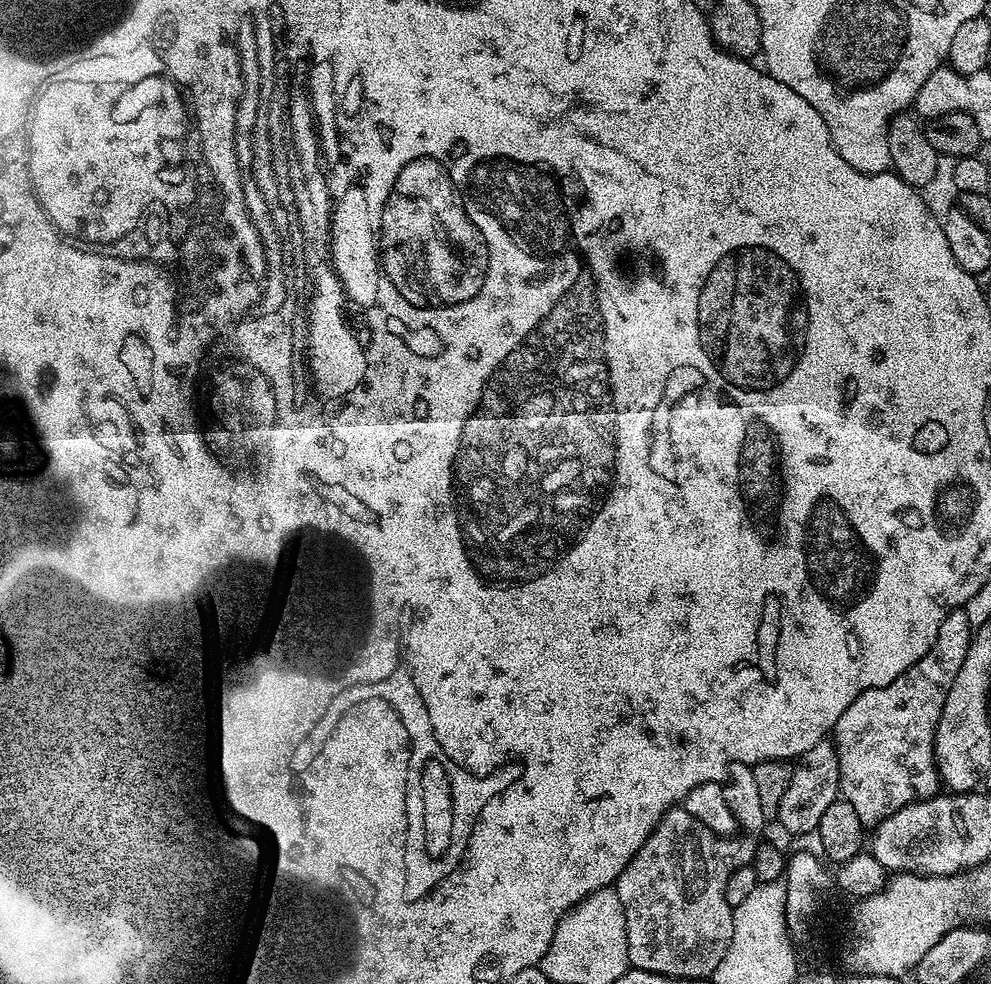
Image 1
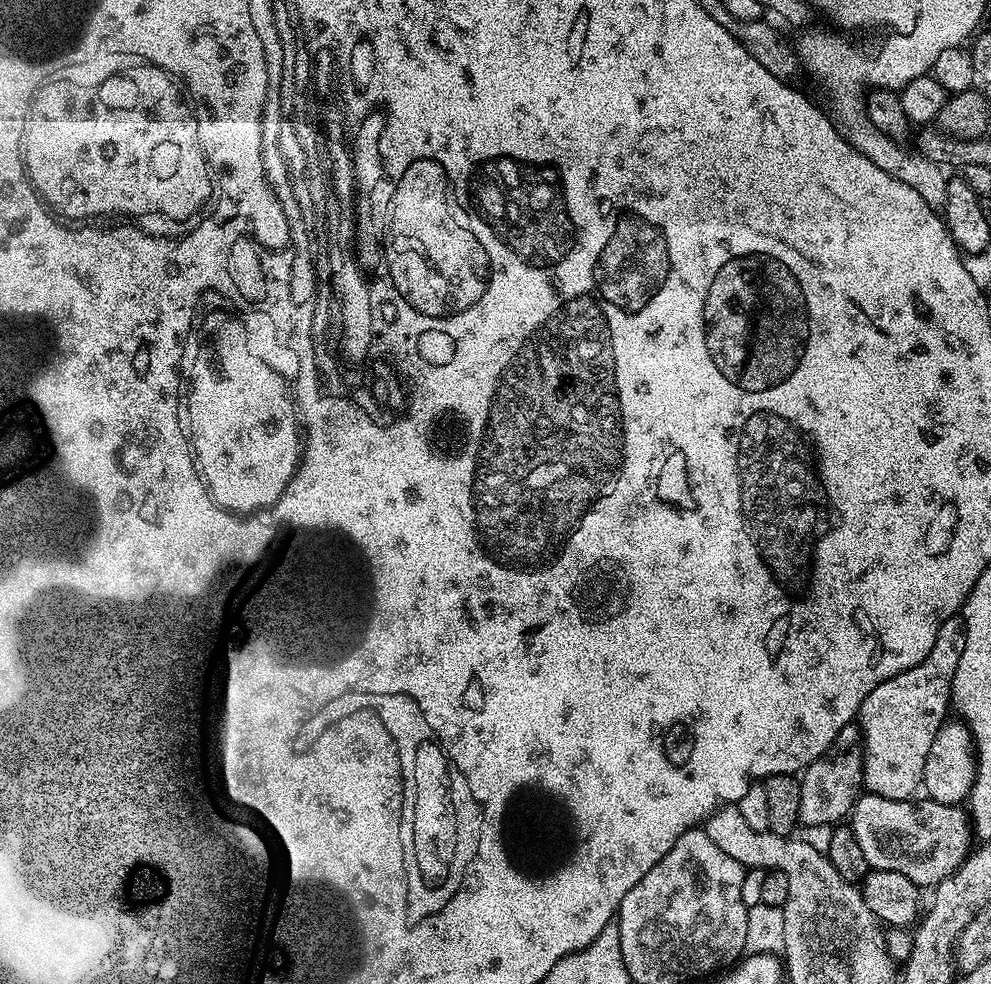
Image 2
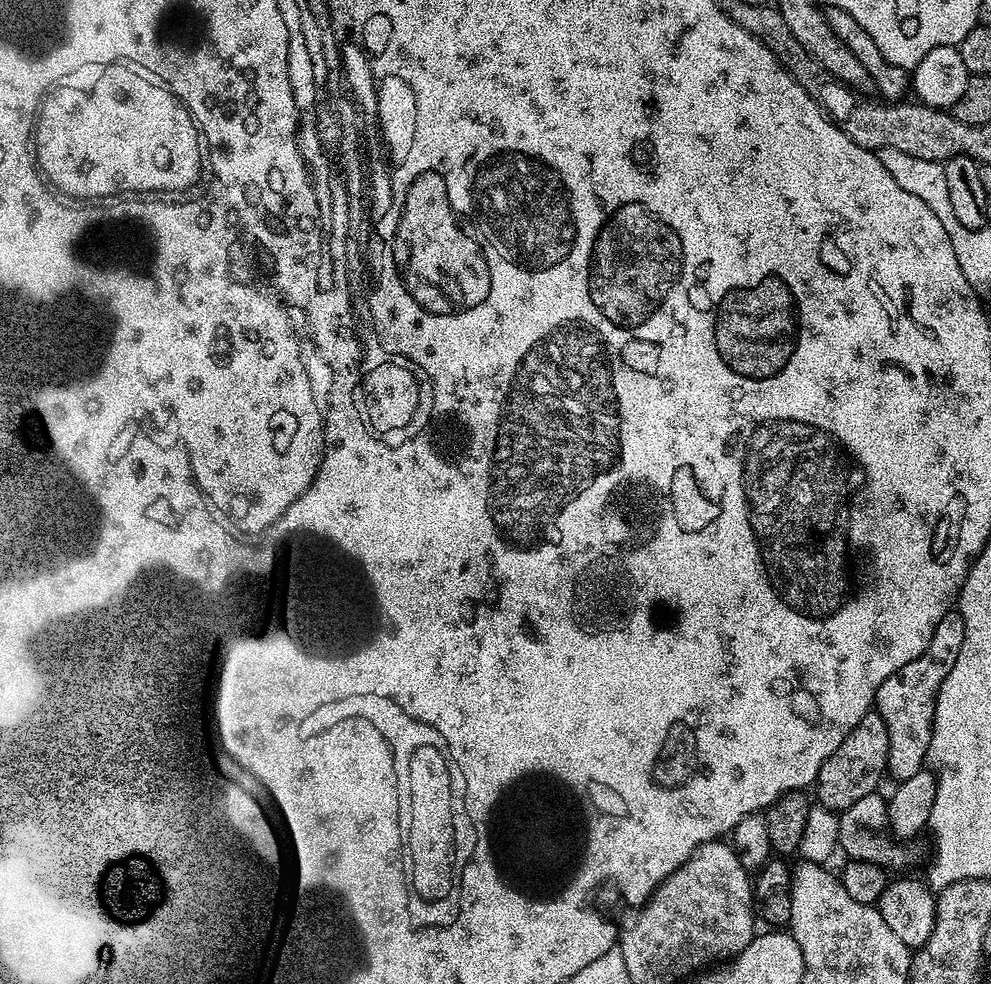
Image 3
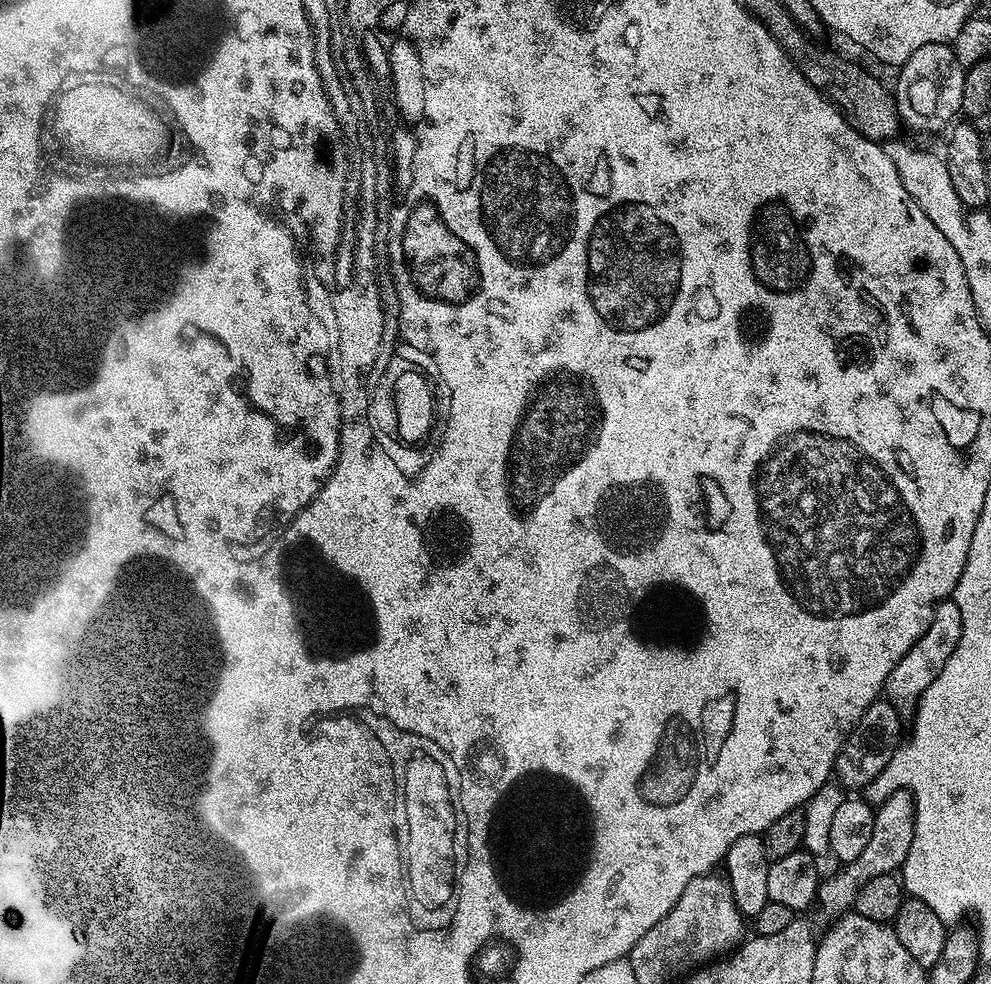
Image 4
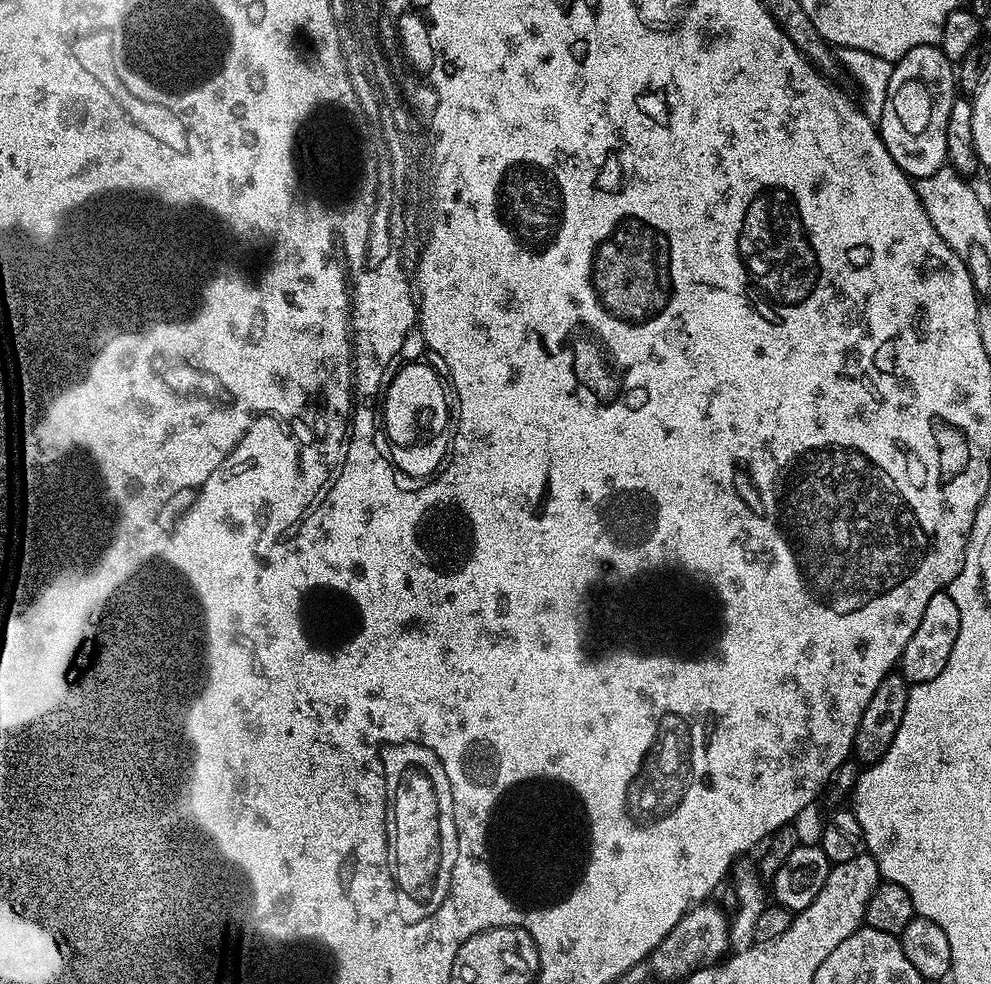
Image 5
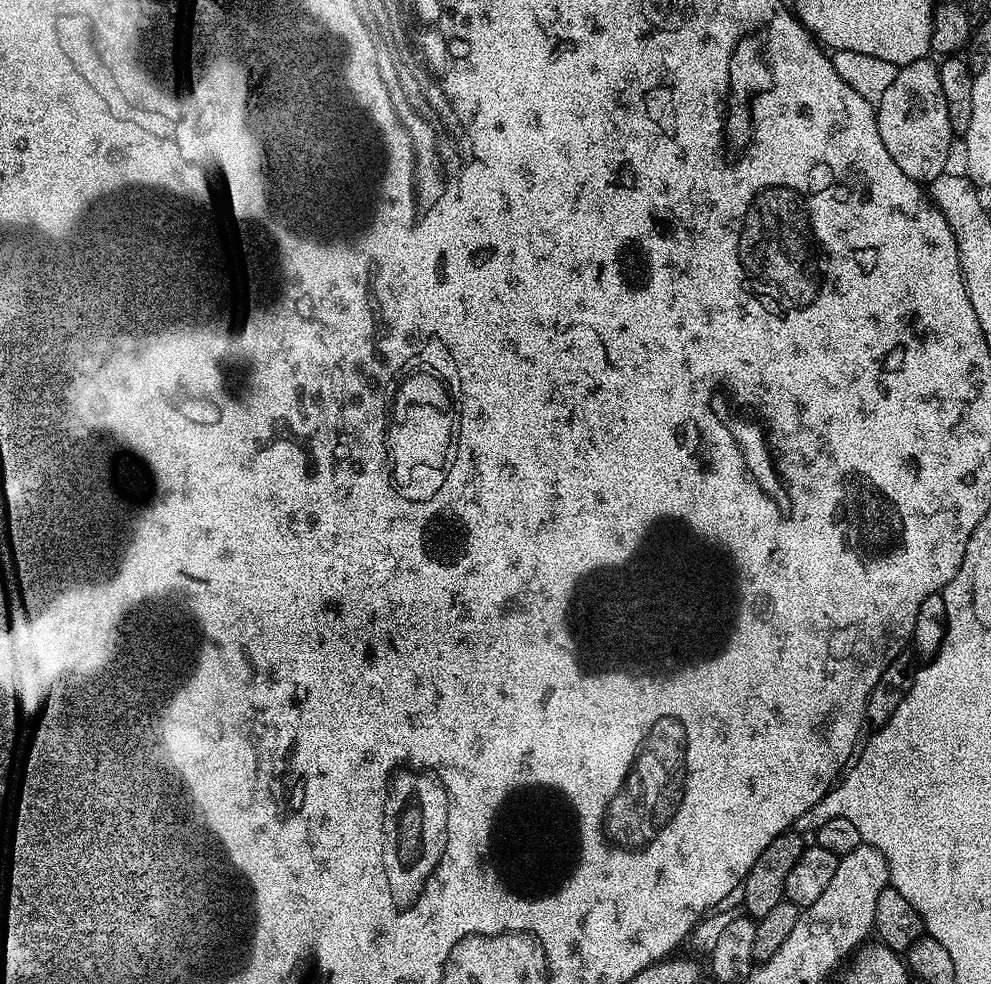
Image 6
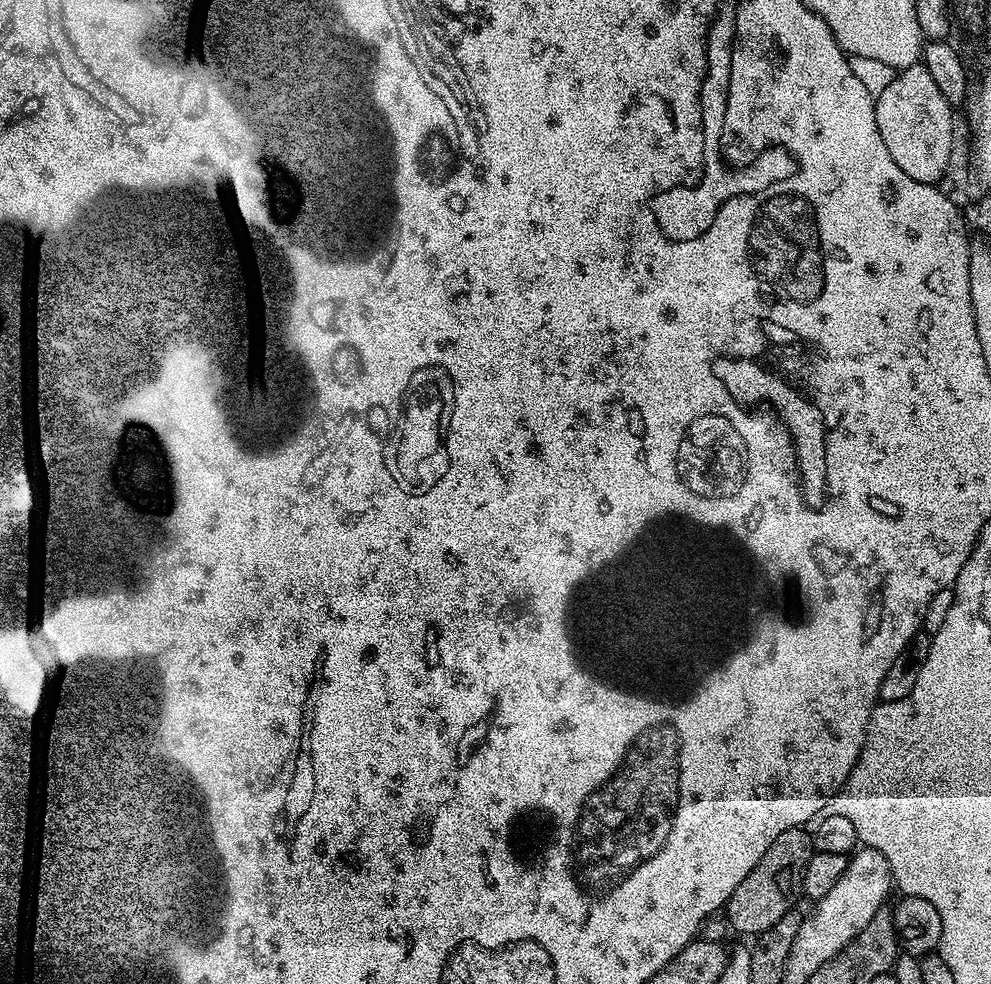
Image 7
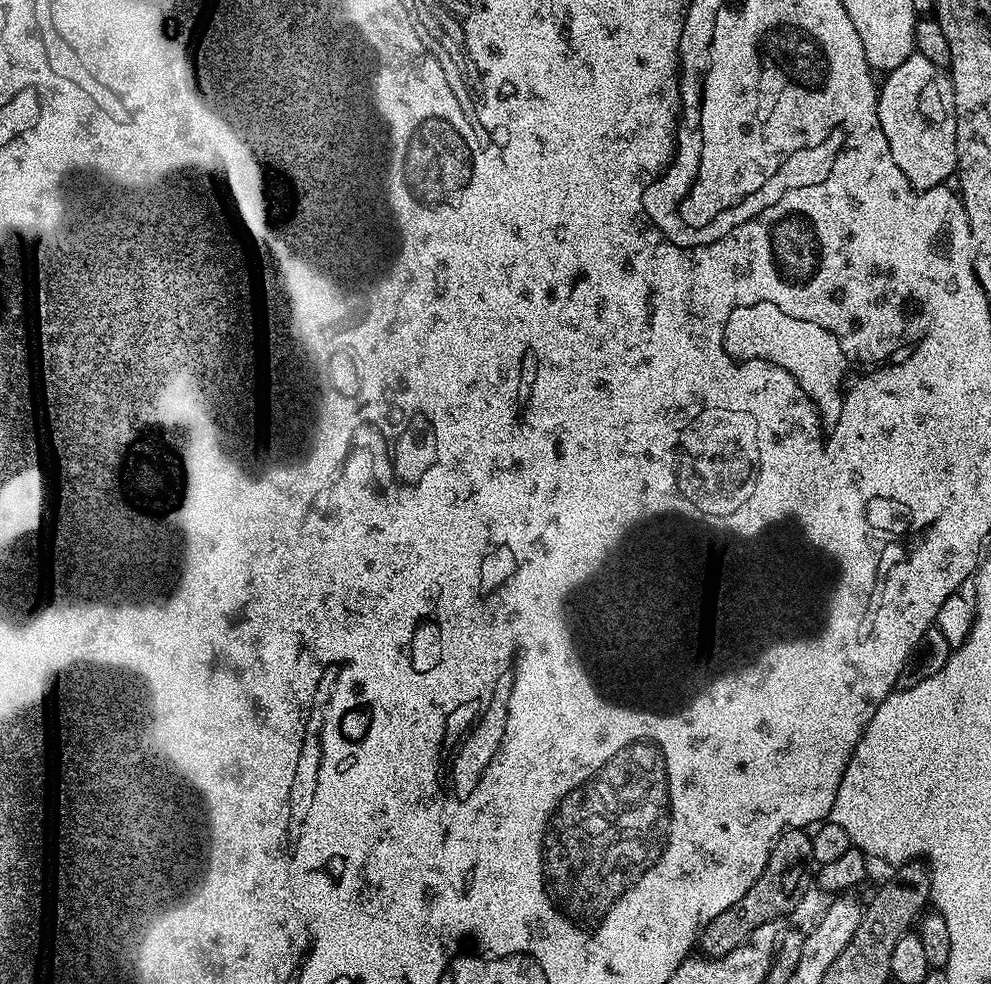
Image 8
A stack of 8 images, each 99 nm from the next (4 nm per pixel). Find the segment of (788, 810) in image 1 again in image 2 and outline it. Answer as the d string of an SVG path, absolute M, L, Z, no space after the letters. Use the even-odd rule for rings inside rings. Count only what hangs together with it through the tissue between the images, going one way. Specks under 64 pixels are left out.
M855 723L847 724L838 734L831 749L809 764L799 777L800 797L798 798L799 823L820 828L823 824L836 826L851 813L852 807L862 795L864 788L864 749L860 729Z

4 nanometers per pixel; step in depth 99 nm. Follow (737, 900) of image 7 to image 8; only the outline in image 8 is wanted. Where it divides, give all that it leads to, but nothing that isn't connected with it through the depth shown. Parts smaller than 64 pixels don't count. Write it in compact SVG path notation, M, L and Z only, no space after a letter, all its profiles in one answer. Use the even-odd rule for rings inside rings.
M790 828L783 832L772 847L770 858L766 862L766 870L750 886L750 890L730 910L718 914L702 929L702 948L705 956L724 956L730 950L734 950L748 935L758 926L762 926L771 920L784 918L787 912L796 908L796 903L804 896L804 887L814 872L814 861L812 858L812 837L807 831L799 828Z

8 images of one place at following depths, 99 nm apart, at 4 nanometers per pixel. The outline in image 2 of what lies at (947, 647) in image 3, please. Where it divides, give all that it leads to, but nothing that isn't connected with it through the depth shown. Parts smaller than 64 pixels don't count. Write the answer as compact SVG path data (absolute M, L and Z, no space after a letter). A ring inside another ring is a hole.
M959 615L946 618L946 622L942 622L938 630L938 638L934 638L934 646L930 646L930 654L926 654L926 658L922 658L918 666L902 670L902 674L874 686L874 690L866 694L860 704L858 727L864 749L864 788L871 795L891 800L912 800L915 792L921 791L926 754L930 754L930 742L934 742L934 734L938 734L949 715L947 712L950 712L954 670L958 670L958 658L962 658L962 649L965 646L966 626L963 619Z

